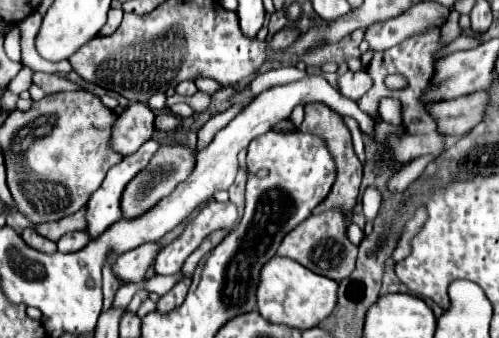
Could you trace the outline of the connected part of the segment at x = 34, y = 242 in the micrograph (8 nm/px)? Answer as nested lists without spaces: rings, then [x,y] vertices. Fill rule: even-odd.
[[[25,228],[25,230],[21,232],[21,236],[23,236],[23,240],[25,240],[31,248],[35,248],[35,250],[43,250],[43,252],[47,252],[47,254],[51,254],[51,252],[57,250],[57,244],[51,242],[51,240],[47,240],[45,236],[37,234],[35,228]]]

